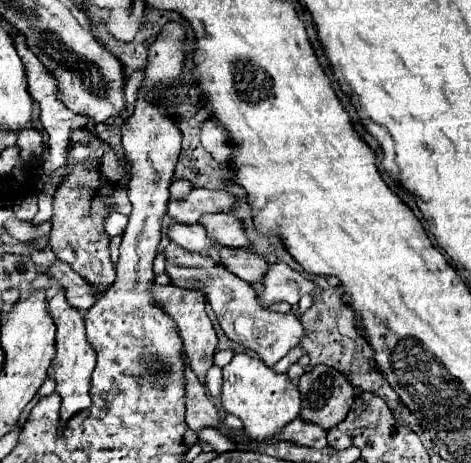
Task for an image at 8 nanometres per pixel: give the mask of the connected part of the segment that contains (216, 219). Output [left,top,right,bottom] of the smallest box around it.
[199,212,249,248]

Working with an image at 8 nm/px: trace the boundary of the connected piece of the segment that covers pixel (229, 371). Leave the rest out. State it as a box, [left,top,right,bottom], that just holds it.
[221,354,301,442]

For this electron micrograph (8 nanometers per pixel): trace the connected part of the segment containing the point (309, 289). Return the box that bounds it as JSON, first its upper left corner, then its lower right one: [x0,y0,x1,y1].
[261,264,321,308]

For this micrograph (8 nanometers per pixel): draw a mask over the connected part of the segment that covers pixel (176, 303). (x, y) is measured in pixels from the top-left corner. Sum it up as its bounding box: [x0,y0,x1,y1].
[149,282,217,380]

